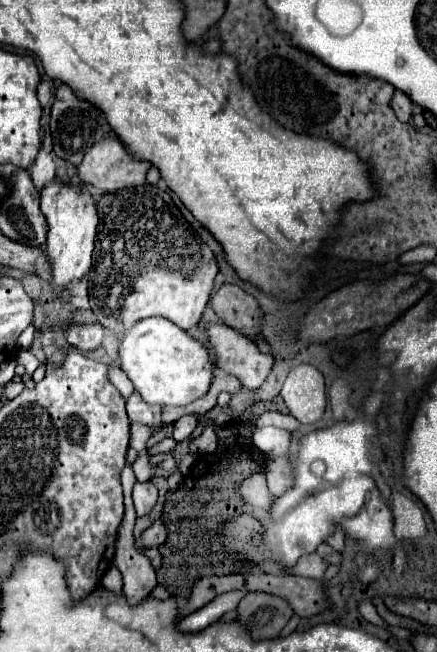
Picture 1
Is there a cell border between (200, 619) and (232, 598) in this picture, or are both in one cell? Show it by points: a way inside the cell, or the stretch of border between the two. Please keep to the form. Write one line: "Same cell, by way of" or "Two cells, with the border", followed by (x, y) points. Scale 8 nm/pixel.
Same cell, by way of (214, 610)

